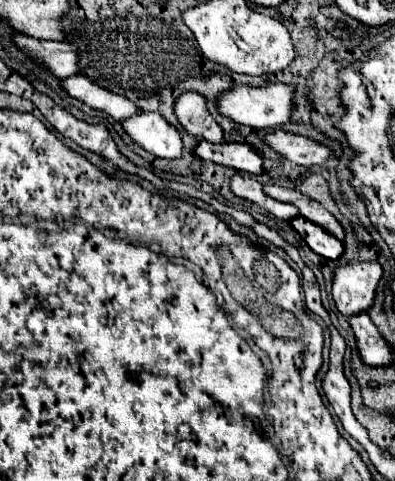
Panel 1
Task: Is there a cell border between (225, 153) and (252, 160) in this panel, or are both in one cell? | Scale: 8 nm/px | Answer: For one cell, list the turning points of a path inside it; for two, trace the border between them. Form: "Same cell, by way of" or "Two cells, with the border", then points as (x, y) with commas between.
Same cell, by way of (239, 154)

